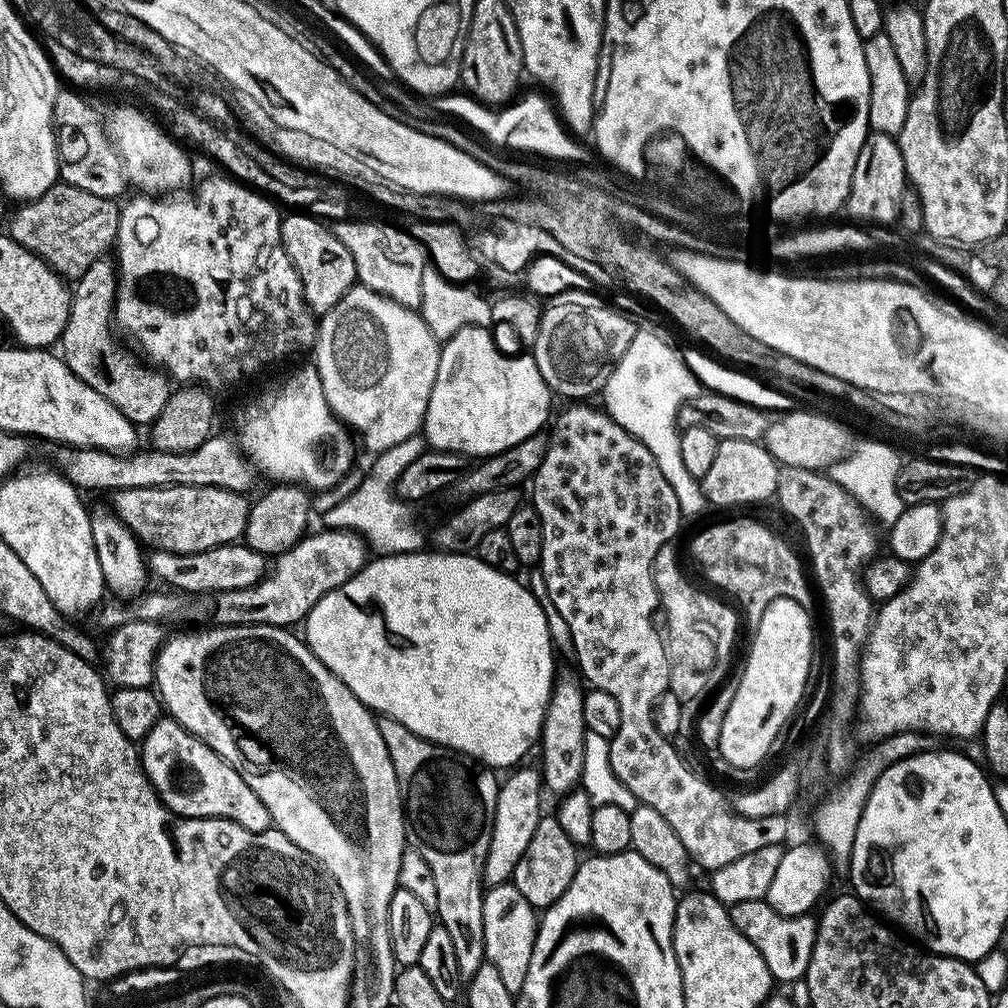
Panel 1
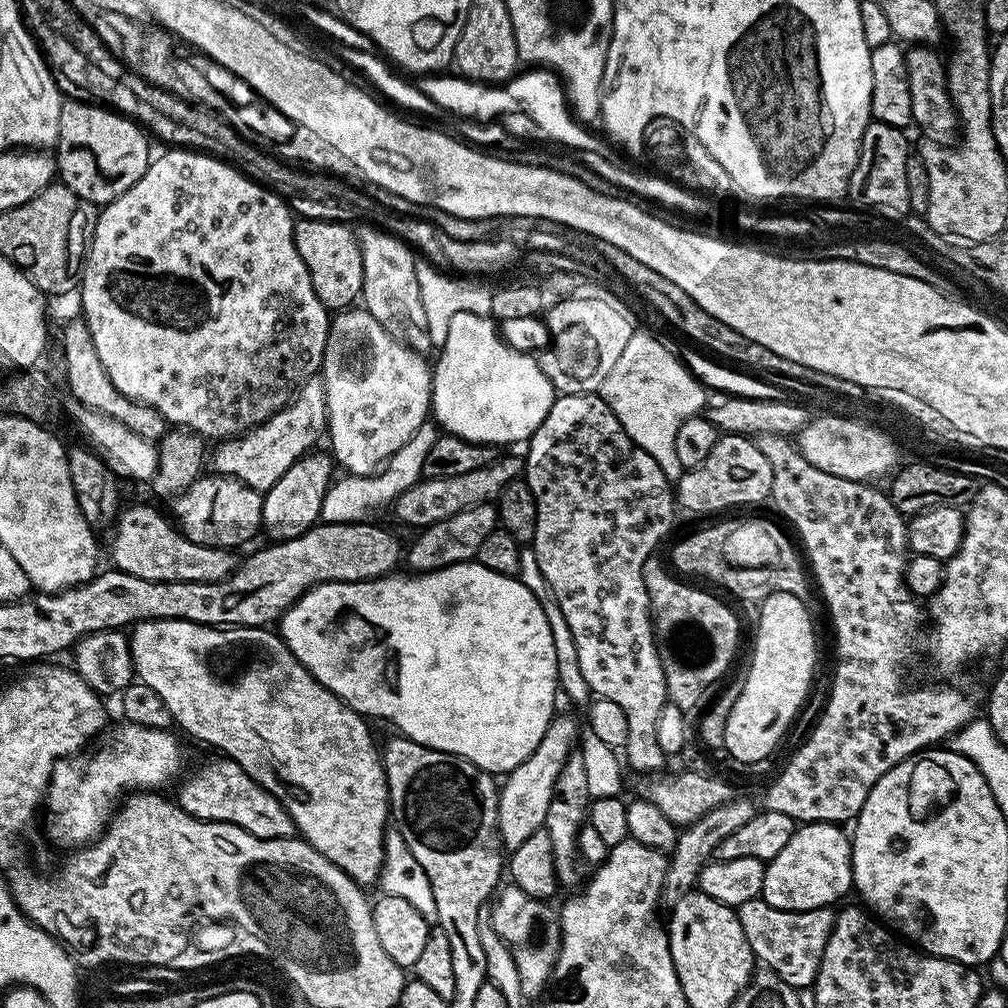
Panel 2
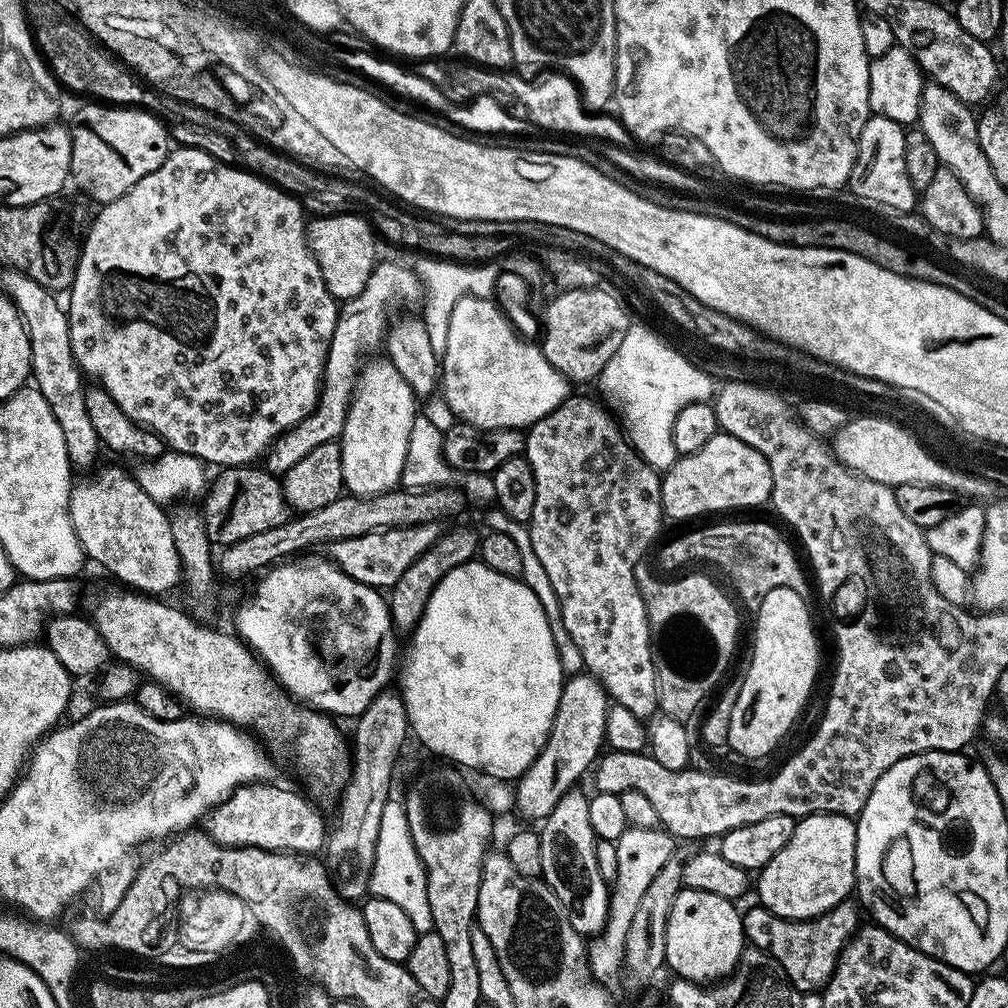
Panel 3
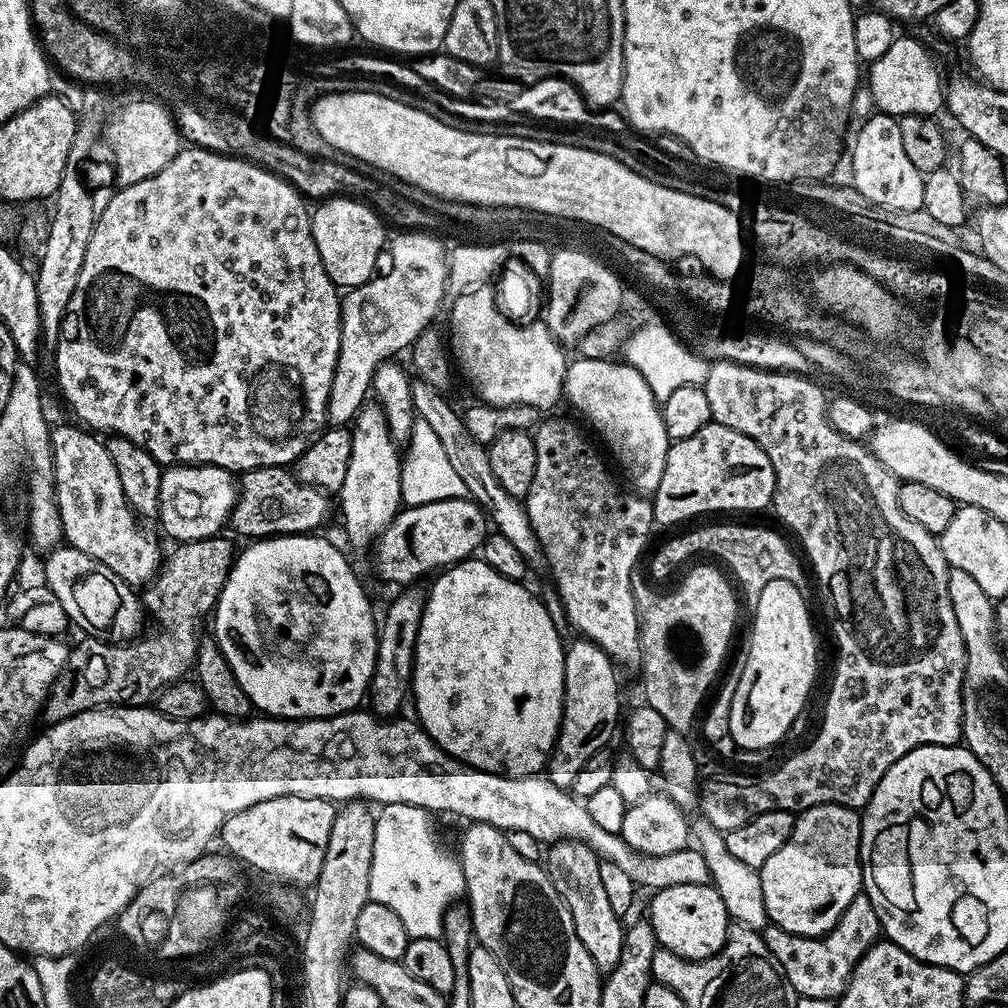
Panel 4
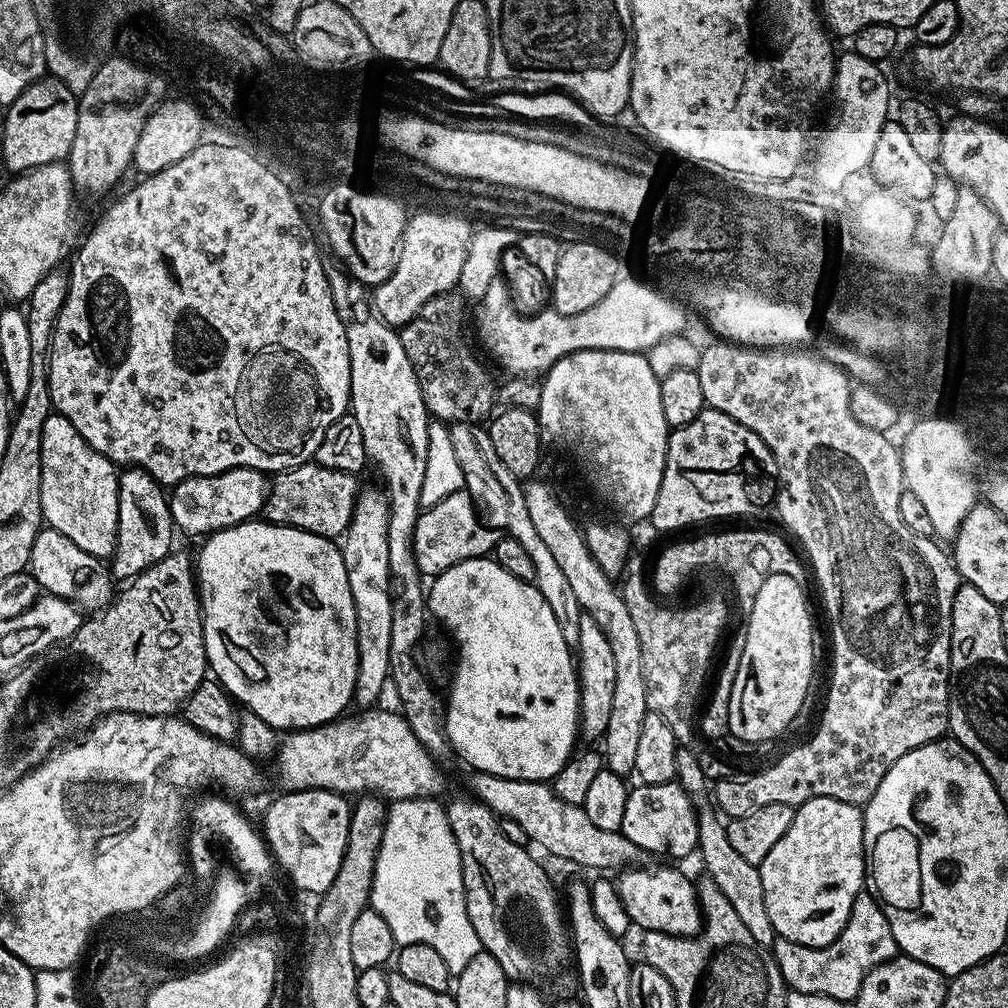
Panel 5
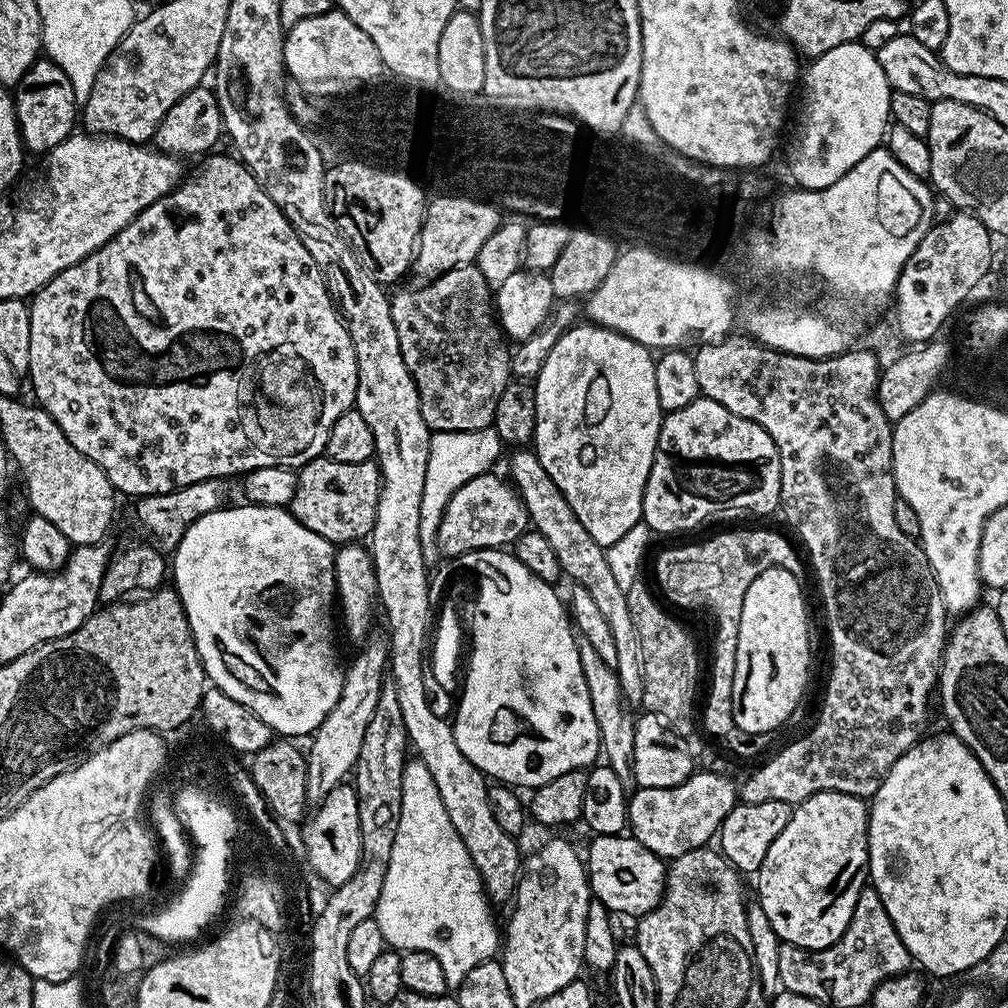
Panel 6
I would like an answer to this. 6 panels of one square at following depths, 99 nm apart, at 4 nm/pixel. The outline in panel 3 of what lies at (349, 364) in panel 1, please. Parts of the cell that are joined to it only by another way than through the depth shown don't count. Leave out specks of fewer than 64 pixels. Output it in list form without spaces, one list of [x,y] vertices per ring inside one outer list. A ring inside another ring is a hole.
[[[372,360],[363,365],[356,378],[351,404],[345,416],[345,426],[338,439],[342,454],[342,478],[344,487],[353,496],[377,496],[390,492],[401,483],[406,462],[406,450],[410,442],[410,430],[418,415],[418,397],[412,392],[406,379],[394,368],[390,360]]]

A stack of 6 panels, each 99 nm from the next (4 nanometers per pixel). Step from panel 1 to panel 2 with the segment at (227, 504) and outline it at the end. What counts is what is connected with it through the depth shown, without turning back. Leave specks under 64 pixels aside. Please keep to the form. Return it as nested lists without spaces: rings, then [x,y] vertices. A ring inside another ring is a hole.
[[[201,474],[185,492],[180,493],[171,501],[175,523],[184,537],[190,542],[210,546],[211,548],[239,549],[239,544],[244,544],[257,531],[262,528],[262,502],[263,495],[256,489],[251,489],[246,482],[239,481],[236,477],[221,476],[217,474]]]

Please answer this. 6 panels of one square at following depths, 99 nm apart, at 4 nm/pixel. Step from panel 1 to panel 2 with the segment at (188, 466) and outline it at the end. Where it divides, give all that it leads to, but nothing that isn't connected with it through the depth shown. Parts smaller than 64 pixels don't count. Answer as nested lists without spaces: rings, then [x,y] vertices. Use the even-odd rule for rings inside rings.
[[[317,374],[307,379],[301,388],[297,389],[291,403],[278,414],[272,415],[266,423],[240,437],[221,441],[215,447],[216,453],[213,456],[211,453],[211,471],[221,476],[236,477],[261,494],[268,492],[270,486],[274,486],[294,462],[307,455],[319,438],[321,440],[327,431],[327,424],[328,407],[325,402],[324,380]]]

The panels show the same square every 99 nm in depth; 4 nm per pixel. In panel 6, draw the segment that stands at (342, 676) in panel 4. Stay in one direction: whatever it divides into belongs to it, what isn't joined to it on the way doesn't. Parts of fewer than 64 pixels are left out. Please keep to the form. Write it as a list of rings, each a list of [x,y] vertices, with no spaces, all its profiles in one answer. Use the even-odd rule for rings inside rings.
[[[247,502],[241,505],[241,508],[231,508],[231,506],[218,508],[190,525],[171,553],[170,580],[180,596],[184,613],[190,622],[190,630],[204,667],[205,677],[215,687],[230,694],[234,702],[242,702],[242,706],[254,710],[254,714],[258,714],[258,718],[262,718],[262,722],[266,722],[266,726],[270,726],[273,733],[284,738],[297,738],[296,736],[304,735],[307,737],[315,733],[321,722],[330,714],[330,710],[334,710],[344,685],[345,669],[342,664],[340,668],[340,656],[336,653],[336,628],[332,625],[332,612],[334,616],[334,605],[338,600],[334,545],[326,538],[314,534],[314,530],[306,530],[306,526],[299,524],[287,507],[271,508]]]

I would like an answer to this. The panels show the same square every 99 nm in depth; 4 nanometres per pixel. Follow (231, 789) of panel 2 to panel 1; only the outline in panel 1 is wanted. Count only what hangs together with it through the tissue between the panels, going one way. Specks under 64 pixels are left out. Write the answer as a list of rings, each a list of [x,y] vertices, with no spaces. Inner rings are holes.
[[[162,718],[154,722],[150,734],[139,741],[140,765],[144,767],[146,778],[154,786],[160,801],[178,816],[199,816],[201,818],[215,818],[218,820],[232,820],[251,832],[264,832],[273,827],[270,810],[262,806],[262,798],[246,786],[244,779],[226,761],[220,757],[204,740],[197,738],[193,732],[187,732],[177,720]]]

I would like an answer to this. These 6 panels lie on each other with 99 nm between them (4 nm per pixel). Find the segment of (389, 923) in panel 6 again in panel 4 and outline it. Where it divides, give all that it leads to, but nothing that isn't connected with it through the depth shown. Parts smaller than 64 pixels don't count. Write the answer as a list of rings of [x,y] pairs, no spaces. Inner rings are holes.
[[[386,804],[376,812],[369,901],[390,906],[402,918],[408,937],[438,940],[444,934],[444,915],[466,889],[460,861],[440,845],[432,820],[426,809],[405,804]]]

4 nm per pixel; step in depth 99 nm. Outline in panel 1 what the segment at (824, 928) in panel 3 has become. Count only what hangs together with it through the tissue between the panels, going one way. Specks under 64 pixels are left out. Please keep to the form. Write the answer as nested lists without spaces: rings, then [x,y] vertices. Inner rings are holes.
[[[767,899],[738,902],[728,908],[730,922],[762,954],[762,962],[770,970],[773,981],[792,984],[795,980],[803,981],[808,975],[810,954],[814,950],[816,941],[817,917],[812,914],[803,916],[787,916],[778,914],[774,906],[768,904]]]

